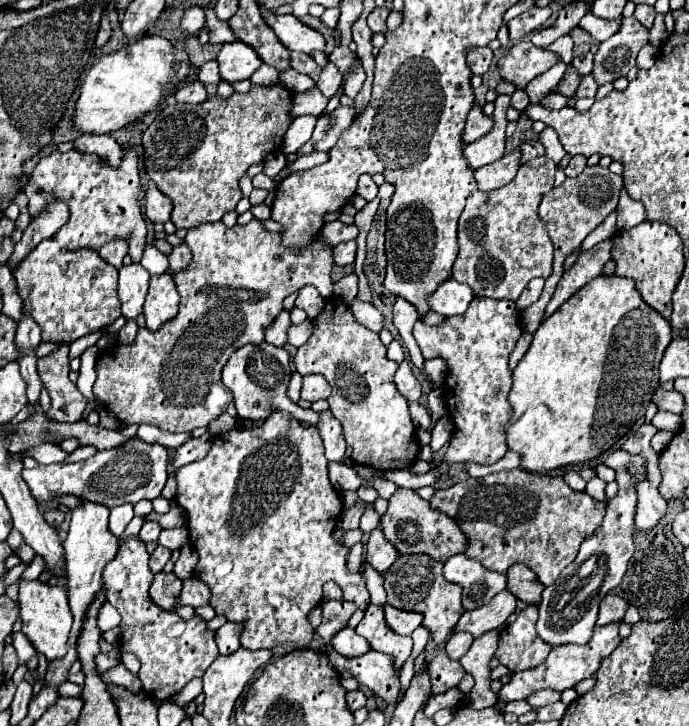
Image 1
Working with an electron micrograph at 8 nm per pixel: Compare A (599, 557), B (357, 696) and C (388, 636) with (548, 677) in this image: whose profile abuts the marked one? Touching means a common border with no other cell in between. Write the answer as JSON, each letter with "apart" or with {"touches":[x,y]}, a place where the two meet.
{"A":{"touches":[576,643]},"B":"apart","C":"apart"}

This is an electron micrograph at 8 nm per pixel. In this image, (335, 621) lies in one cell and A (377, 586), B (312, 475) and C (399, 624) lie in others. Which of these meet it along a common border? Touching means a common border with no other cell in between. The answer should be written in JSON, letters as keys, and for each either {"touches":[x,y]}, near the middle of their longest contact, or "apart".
{"A":"apart","B":{"touches":[350,600]},"C":"apart"}

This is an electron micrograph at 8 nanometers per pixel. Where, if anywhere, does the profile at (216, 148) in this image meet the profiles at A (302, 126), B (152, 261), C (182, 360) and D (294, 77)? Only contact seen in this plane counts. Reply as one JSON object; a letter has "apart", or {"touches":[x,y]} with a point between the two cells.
{"A":{"touches":[284,134]},"B":"apart","C":{"touches":[204,223]},"D":{"touches":[286,88]}}

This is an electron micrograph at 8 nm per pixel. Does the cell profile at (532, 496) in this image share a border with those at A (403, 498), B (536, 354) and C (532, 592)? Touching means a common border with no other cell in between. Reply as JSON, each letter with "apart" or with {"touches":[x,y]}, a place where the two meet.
{"A":{"touches":[454,520]},"B":{"touches":[532,473]},"C":{"touches":[529,569]}}

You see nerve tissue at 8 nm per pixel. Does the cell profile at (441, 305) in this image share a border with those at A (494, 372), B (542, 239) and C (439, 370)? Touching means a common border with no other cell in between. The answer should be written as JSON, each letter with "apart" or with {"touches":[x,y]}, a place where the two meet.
{"A":{"touches":[462,313]},"B":{"touches":[464,283]},"C":"apart"}

